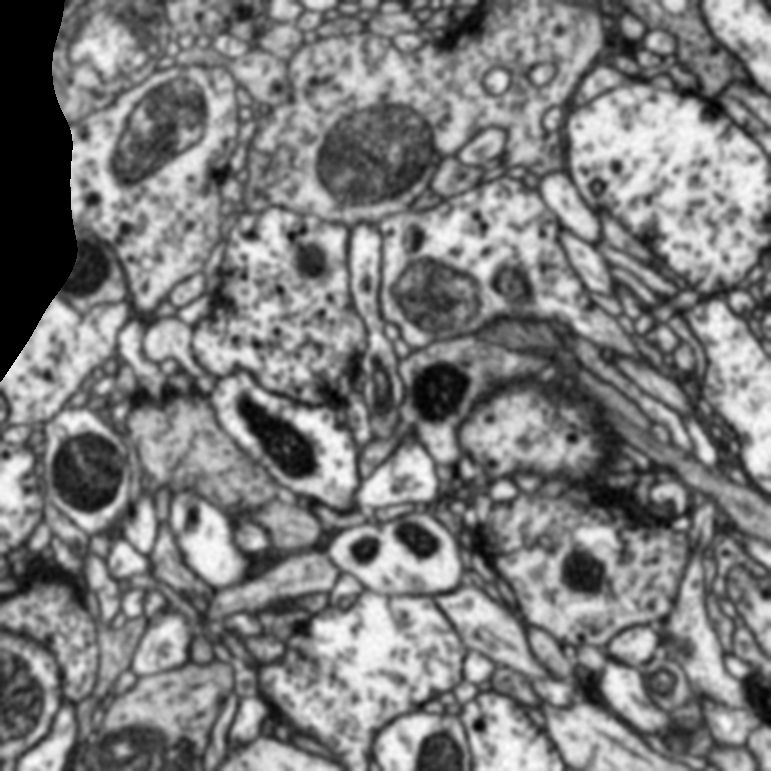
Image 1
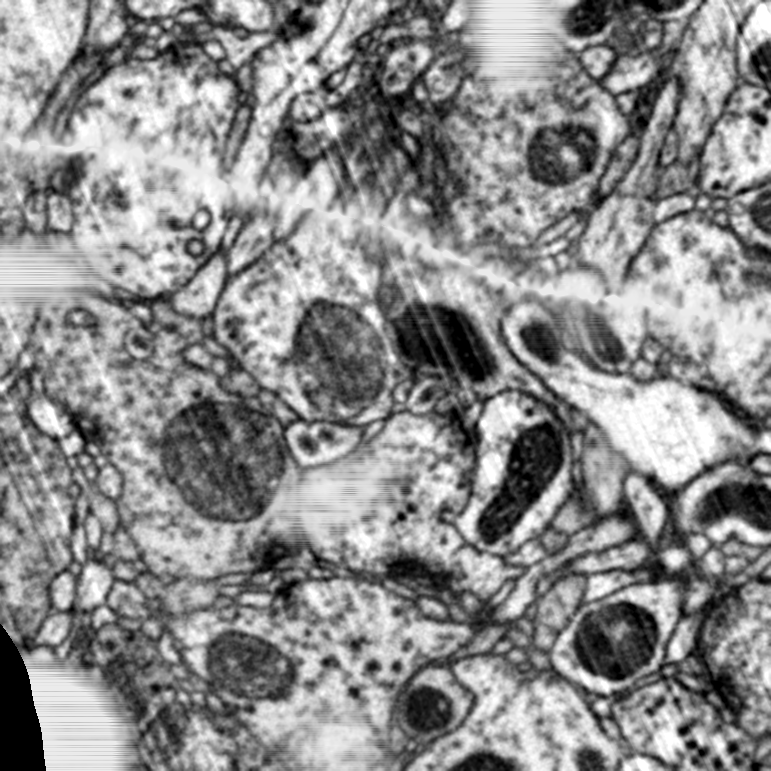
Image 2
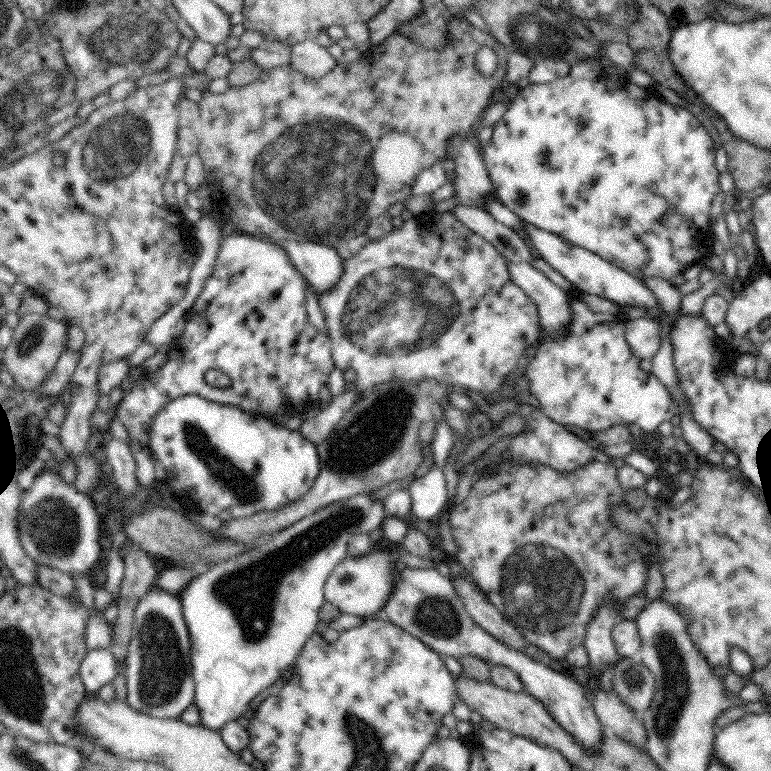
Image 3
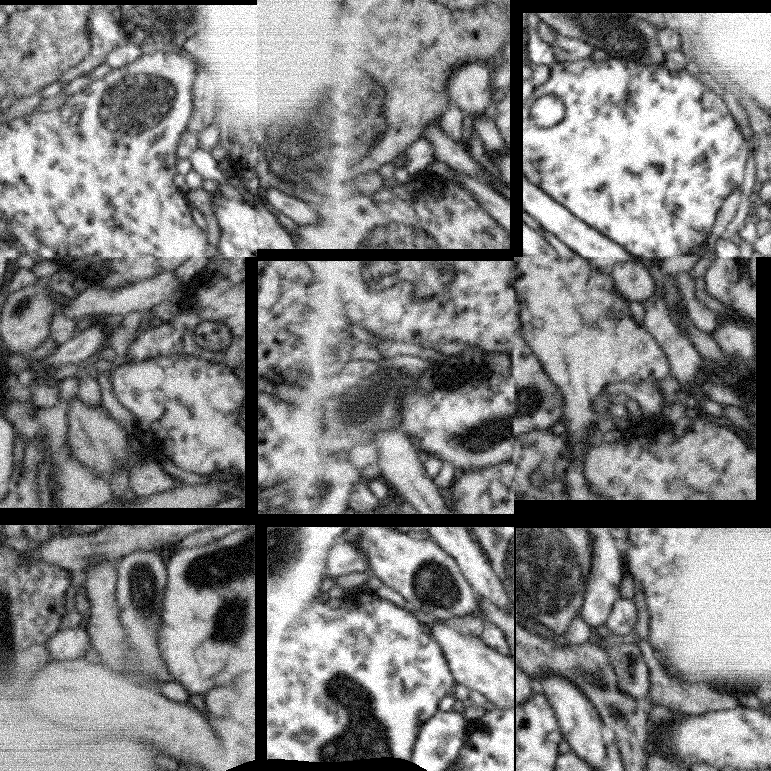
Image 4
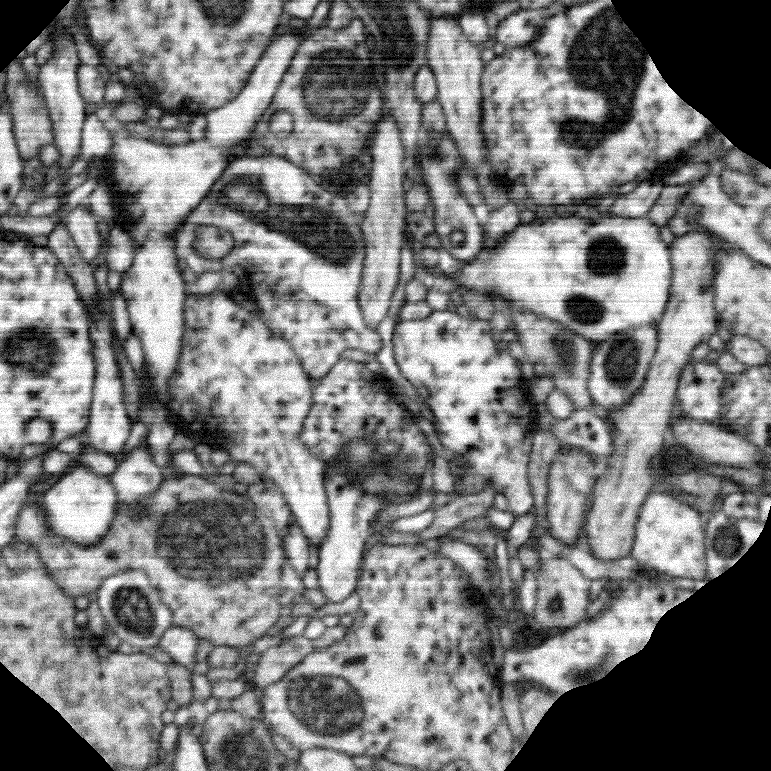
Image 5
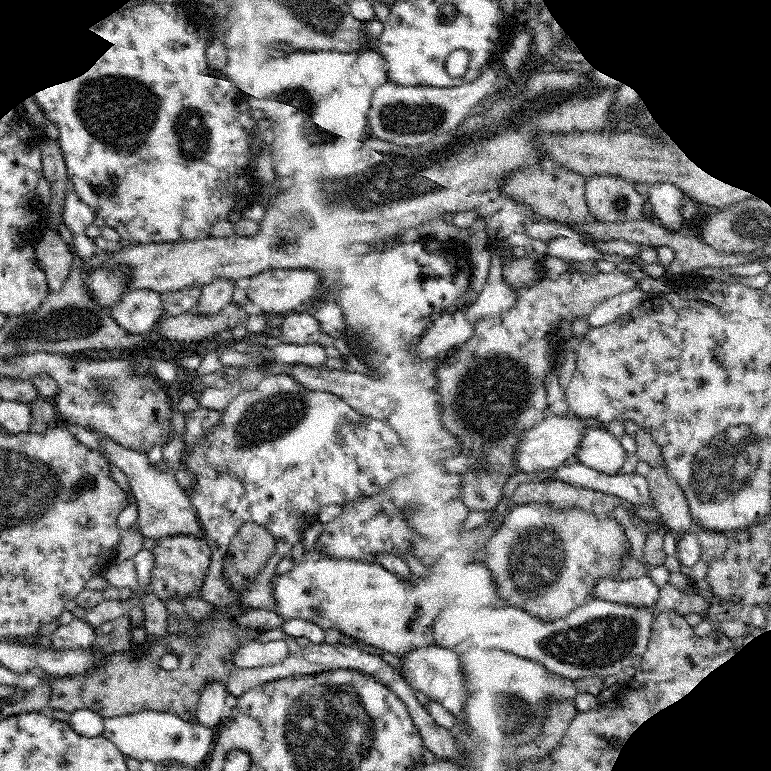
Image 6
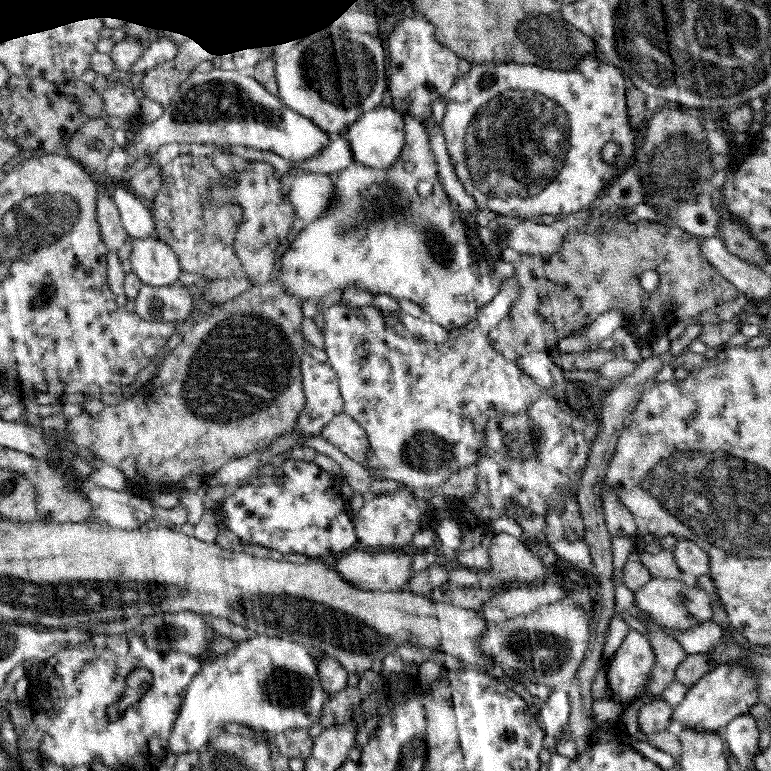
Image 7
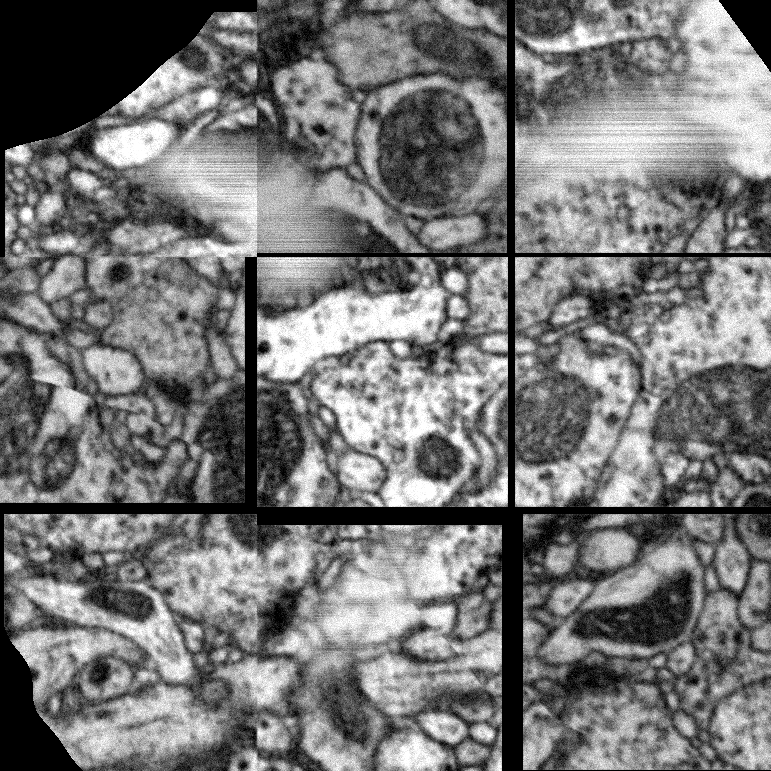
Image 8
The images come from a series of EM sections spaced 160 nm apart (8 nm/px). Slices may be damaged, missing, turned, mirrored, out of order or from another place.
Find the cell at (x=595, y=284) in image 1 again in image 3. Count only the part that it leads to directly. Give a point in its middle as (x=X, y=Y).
(x=512, y=247)

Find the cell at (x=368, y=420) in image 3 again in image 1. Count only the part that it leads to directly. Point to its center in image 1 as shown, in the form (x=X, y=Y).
(x=441, y=382)

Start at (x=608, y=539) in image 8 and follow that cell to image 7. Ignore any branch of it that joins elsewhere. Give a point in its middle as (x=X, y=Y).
(x=510, y=563)

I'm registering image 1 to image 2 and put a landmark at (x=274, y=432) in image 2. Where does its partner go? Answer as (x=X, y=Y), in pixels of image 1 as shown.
(x=387, y=208)

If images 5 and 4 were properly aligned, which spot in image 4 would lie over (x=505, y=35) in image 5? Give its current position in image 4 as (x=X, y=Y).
(x=447, y=717)

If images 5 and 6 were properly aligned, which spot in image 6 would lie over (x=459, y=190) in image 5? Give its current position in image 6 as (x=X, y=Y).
(x=231, y=284)

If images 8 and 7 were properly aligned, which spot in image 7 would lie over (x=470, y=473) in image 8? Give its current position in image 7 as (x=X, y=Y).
(x=438, y=466)

